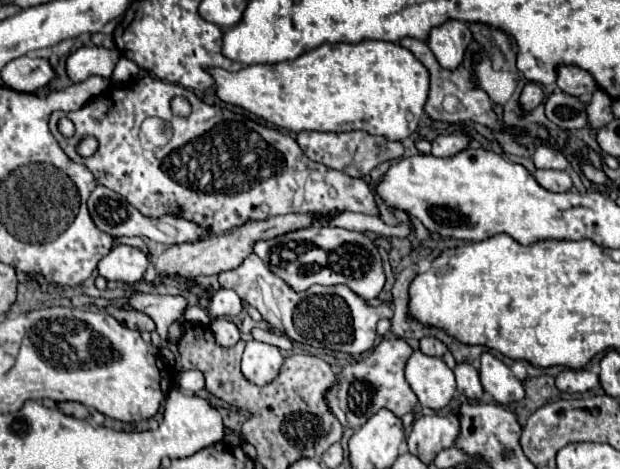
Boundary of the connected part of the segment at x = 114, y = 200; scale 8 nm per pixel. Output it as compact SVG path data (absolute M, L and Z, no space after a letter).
M97 185L95 191L91 193L89 197L89 213L91 213L91 219L93 223L113 235L113 237L143 237L147 241L153 241L153 243L159 243L159 245L179 245L179 243L195 243L195 241L201 241L205 237L209 237L211 233L203 227L203 225L197 225L193 221L187 221L183 217L175 217L175 215L161 215L161 217L147 217L143 215L139 209L135 209L131 203L127 203L125 199L125 205L123 205L123 197L117 195L115 191L103 187L103 185Z

